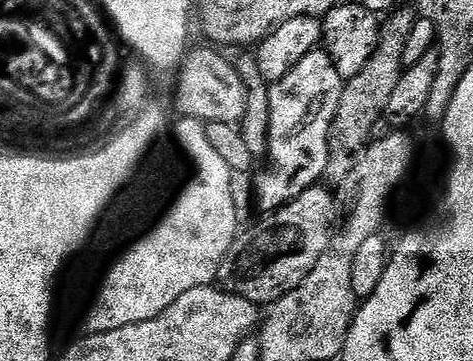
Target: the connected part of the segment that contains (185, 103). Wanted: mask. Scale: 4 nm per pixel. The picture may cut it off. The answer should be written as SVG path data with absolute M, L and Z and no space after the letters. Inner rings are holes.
M214 47L199 48L183 61L181 88L178 91L177 106L183 116L194 116L202 122L225 122L238 125L245 112L247 91L239 77L238 67L222 56Z

